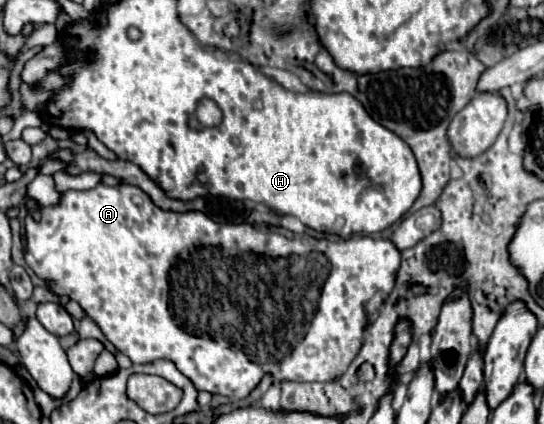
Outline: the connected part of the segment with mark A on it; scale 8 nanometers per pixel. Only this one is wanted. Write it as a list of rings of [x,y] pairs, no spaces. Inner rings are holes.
[[[97,184],[97,186],[91,188],[91,190],[67,190],[67,192],[63,192],[59,204],[53,204],[53,206],[47,206],[47,208],[41,210],[41,220],[33,220],[33,218],[29,218],[29,216],[25,218],[25,236],[27,236],[27,254],[25,254],[25,260],[27,260],[27,264],[35,270],[35,274],[37,274],[39,278],[51,280],[49,288],[51,288],[55,294],[67,294],[69,298],[77,300],[79,306],[85,310],[85,314],[103,330],[103,334],[107,336],[107,340],[109,340],[119,352],[123,352],[125,356],[129,356],[133,364],[145,364],[145,362],[151,364],[151,362],[155,362],[155,360],[171,360],[171,362],[177,366],[177,370],[179,370],[181,374],[185,374],[199,392],[201,392],[201,390],[207,390],[207,392],[211,392],[211,394],[227,396],[229,400],[241,400],[241,398],[247,398],[247,396],[249,396],[249,392],[261,382],[261,378],[263,378],[269,370],[271,370],[273,378],[277,378],[277,380],[299,380],[299,382],[333,382],[333,380],[339,380],[339,378],[345,374],[345,370],[349,368],[349,364],[353,362],[353,358],[357,356],[357,352],[361,350],[365,330],[377,320],[381,304],[389,298],[389,292],[391,292],[393,286],[395,286],[395,276],[397,276],[397,270],[399,270],[399,264],[401,264],[401,252],[397,250],[397,246],[395,246],[391,240],[373,240],[373,238],[369,238],[369,236],[351,236],[351,238],[347,238],[347,240],[331,242],[331,240],[325,240],[325,238],[317,240],[317,238],[311,238],[311,236],[307,236],[307,234],[297,234],[297,236],[293,236],[293,238],[287,240],[285,236],[275,234],[275,232],[265,232],[265,230],[257,230],[257,228],[239,228],[239,226],[249,226],[249,224],[217,224],[217,222],[213,222],[211,218],[207,218],[207,216],[205,216],[203,212],[199,212],[199,210],[189,210],[189,212],[161,210],[159,206],[153,204],[153,200],[151,200],[143,190],[139,190],[139,188],[131,186],[131,184],[121,184],[121,186]],[[171,268],[173,268],[173,272],[171,272],[171,312],[175,314],[175,318],[173,318],[173,314],[169,312],[169,280],[167,280],[167,274],[169,274]]]

